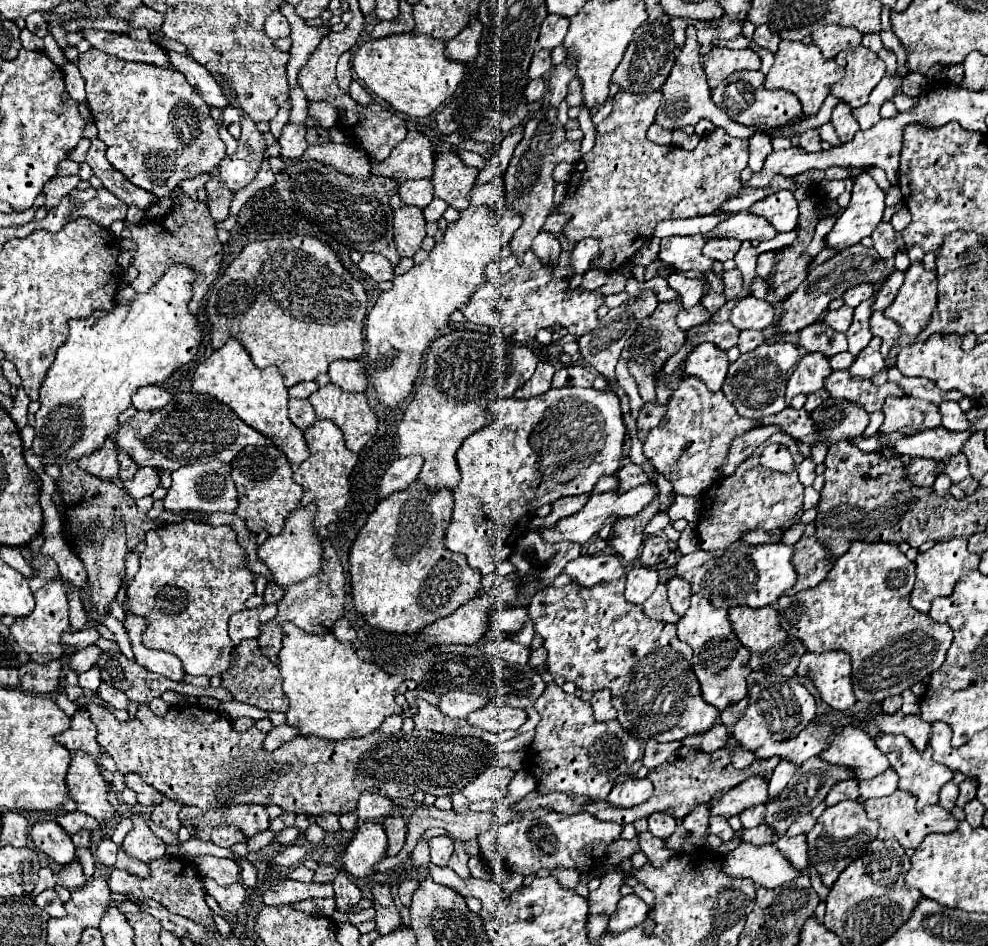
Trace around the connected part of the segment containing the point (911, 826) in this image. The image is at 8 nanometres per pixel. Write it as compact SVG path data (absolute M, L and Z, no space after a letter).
M894 791L888 797L880 797L880 799L868 799L864 803L864 809L868 813L870 819L880 821L880 831L878 831L878 839L896 839L904 849L908 847L918 847L922 843L922 839L930 833L950 833L958 829L958 821L952 817L950 811L946 811L940 805L930 805L924 807L922 811L916 811L916 797L912 797L912 793L908 791Z

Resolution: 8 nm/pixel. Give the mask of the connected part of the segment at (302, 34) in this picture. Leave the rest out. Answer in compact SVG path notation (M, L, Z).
M284 1L280 3L280 13L288 19L290 29L292 29L292 33L290 33L292 49L290 49L290 63L288 63L288 81L294 87L300 67L308 61L308 57L314 51L314 47L322 41L322 37L326 33L330 33L332 27L330 25L322 25L322 27L306 25L306 21L302 17L296 17L296 9L290 7Z

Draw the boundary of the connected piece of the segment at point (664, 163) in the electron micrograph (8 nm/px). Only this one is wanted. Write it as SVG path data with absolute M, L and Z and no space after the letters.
M618 91L614 97L612 113L596 125L596 143L586 153L572 171L568 181L568 193L554 211L570 213L572 221L564 227L564 235L568 239L584 239L596 237L602 239L598 269L620 269L630 263L630 259L640 251L644 239L650 239L656 223L664 219L680 219L680 217L696 217L714 213L728 197L736 195L740 185L740 171L748 163L748 139L734 139L724 129L714 129L710 135L702 137L698 147L692 151L684 151L676 145L656 145L648 141L646 131L654 123L656 109L660 107L662 93L642 93L634 95L630 91Z

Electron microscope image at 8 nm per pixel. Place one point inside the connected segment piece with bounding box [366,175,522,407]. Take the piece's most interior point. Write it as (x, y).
(405, 320)

